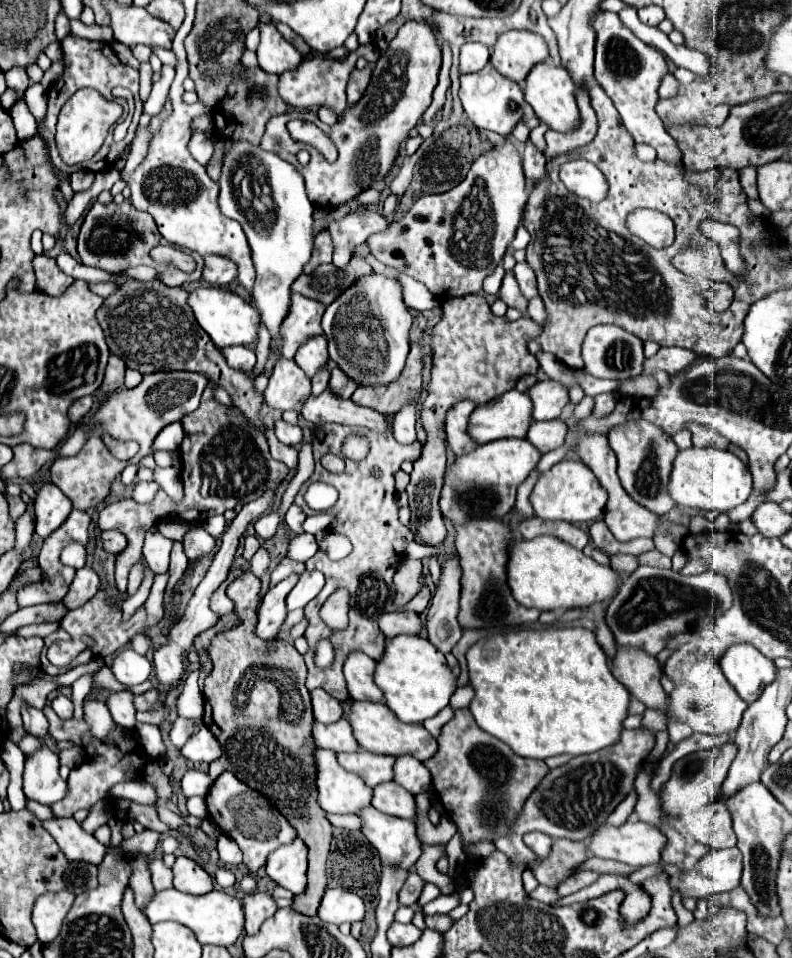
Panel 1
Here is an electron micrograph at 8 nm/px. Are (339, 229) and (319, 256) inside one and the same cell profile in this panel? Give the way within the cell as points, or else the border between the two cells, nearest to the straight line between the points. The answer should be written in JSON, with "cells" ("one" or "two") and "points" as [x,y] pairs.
{"cells":"two","points":[[324,229],[325,231],[328,231],[330,233],[330,236],[333,240],[333,258],[331,263]]}

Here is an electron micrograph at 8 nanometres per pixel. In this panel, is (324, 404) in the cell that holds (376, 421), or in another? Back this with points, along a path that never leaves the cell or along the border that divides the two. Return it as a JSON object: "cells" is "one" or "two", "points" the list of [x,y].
{"cells":"one","points":[[351,418]]}

